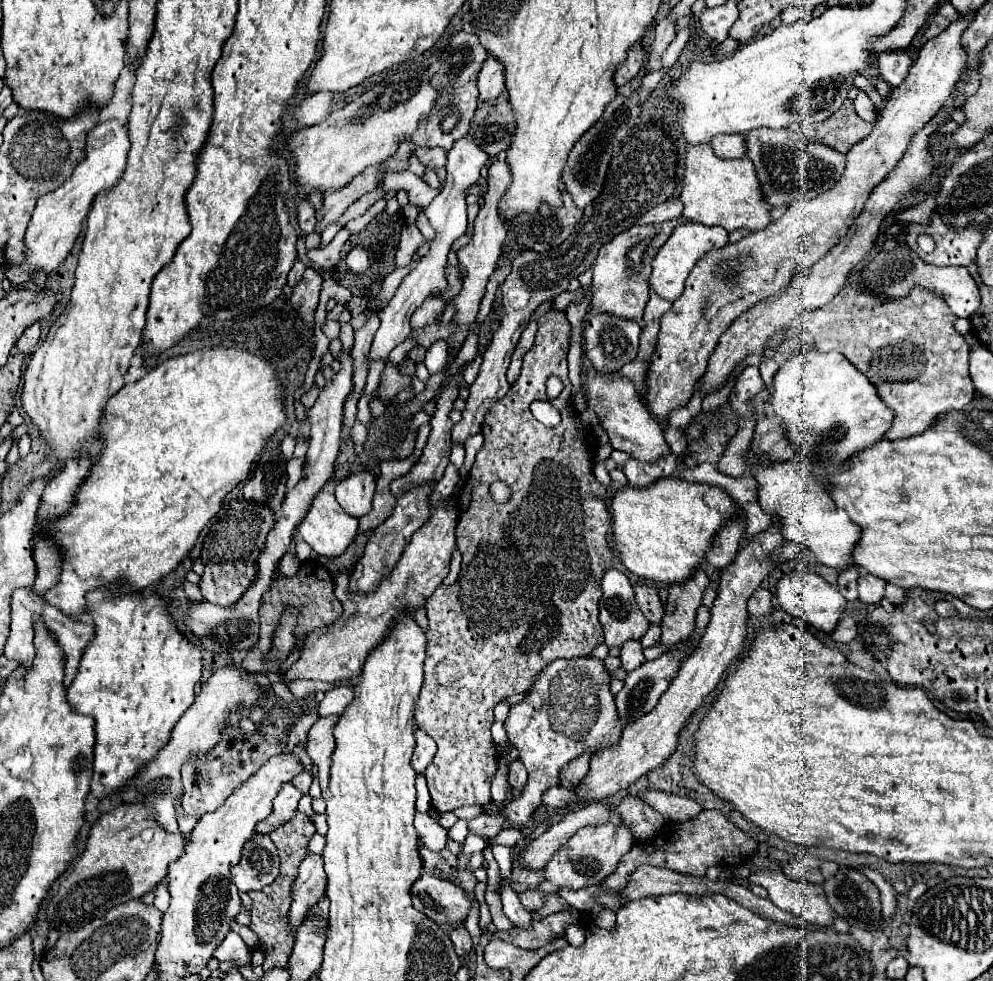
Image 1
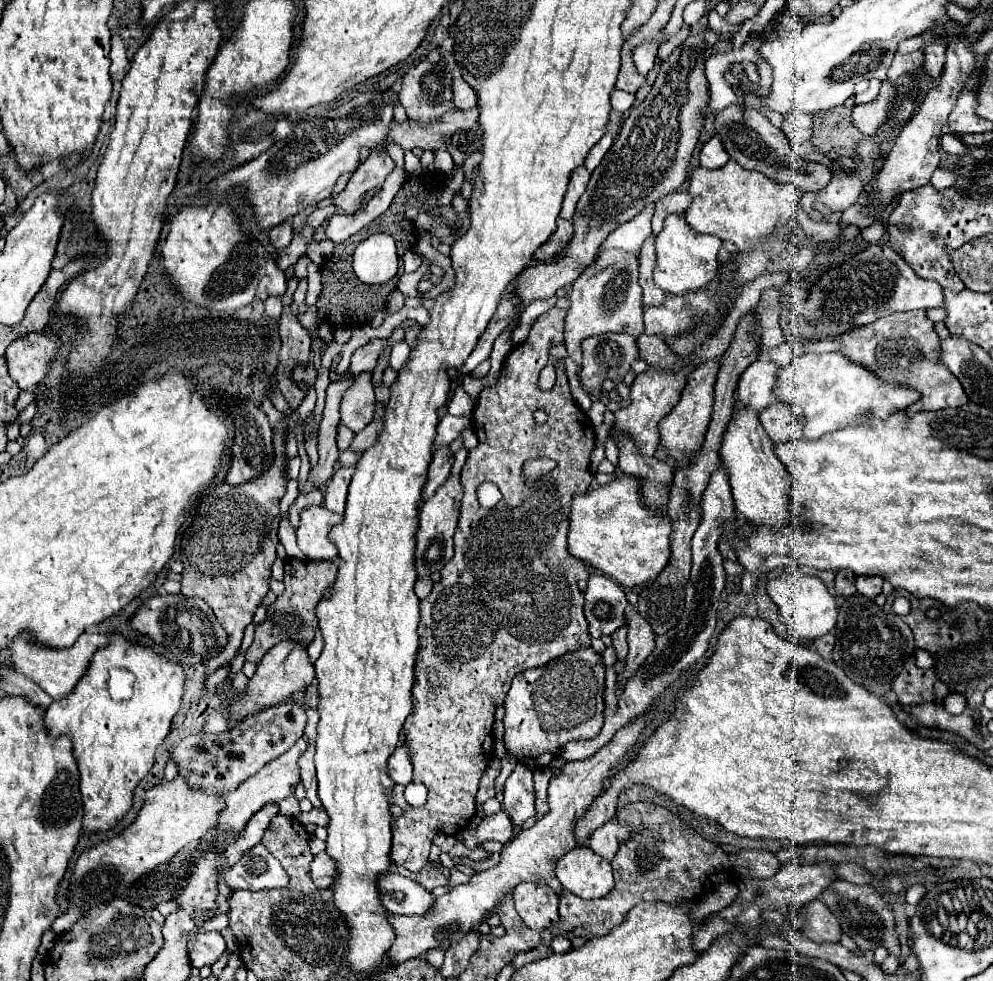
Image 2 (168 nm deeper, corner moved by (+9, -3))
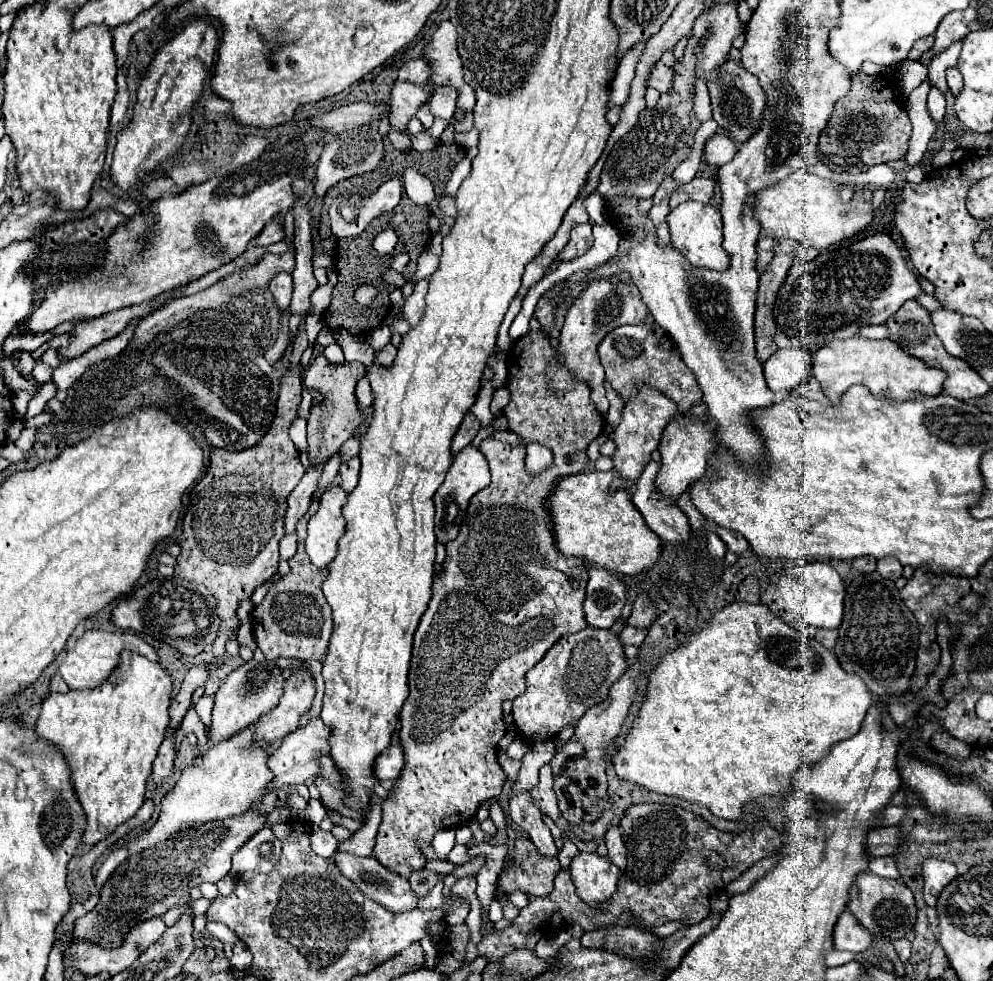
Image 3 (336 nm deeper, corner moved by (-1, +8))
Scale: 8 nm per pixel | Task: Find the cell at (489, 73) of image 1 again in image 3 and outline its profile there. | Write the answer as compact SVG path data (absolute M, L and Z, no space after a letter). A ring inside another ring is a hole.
M441 86L433 92L433 96L429 98L429 106L431 106L431 114L437 118L445 118L451 120L453 112L455 112L455 102L457 102L457 92L451 86Z

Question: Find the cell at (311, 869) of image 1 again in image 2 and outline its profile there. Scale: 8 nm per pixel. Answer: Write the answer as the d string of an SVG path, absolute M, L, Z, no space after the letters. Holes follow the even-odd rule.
M319 853L313 857L311 867L309 867L309 877L313 881L313 885L327 889L333 881L335 881L335 863L331 861L331 857L327 857L327 853Z

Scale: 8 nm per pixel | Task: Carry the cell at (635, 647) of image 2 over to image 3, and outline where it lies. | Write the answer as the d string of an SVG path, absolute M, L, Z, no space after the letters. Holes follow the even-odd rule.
M641 662L629 666L623 678L611 686L607 700L587 710L587 714L583 714L583 718L575 726L575 734L569 738L567 744L563 744L563 748L549 762L553 770L553 790L559 802L559 812L569 824L577 824L577 826L593 824L603 816L603 810L609 804L605 754L607 754L607 746L621 732L623 720L633 702L639 672L641 672Z

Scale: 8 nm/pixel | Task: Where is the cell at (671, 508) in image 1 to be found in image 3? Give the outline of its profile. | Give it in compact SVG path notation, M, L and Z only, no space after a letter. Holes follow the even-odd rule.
M579 472L571 476L563 476L557 482L557 488L551 490L551 496L547 498L545 506L551 514L551 528L555 534L555 546L559 554L567 558L583 558L593 564L603 566L605 570L611 570L613 574L639 574L641 570L653 566L661 554L661 540L655 532L649 530L645 524L641 512L633 506L627 490L615 490L609 492L611 480L617 478L617 472Z

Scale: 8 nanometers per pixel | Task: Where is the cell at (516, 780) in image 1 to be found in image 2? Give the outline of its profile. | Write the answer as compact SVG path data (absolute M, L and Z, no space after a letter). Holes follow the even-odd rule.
M517 763L513 773L505 781L503 809L515 825L523 825L529 817L535 815L533 801L535 801L533 773L527 765Z

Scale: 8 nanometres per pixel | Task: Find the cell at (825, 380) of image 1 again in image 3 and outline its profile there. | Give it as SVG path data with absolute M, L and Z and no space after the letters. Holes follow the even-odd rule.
M853 336L849 340L831 340L827 346L819 348L813 356L813 374L833 404L837 404L841 394L853 384L867 386L875 396L905 402L915 398L915 394L923 394L923 398L939 396L945 382L943 370L927 366L923 360L899 348L899 344L893 340L869 340L863 336Z

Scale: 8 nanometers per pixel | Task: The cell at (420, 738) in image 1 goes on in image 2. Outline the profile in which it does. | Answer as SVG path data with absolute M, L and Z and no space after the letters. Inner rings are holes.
M401 743L389 757L389 775L399 785L409 785L413 781L413 763L409 759L409 747Z

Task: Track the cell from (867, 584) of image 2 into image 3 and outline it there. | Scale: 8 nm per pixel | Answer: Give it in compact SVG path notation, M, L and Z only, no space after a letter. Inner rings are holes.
M887 556L877 562L877 572L883 574L883 578L887 578L887 580L897 580L903 574L903 566L897 562L897 558Z

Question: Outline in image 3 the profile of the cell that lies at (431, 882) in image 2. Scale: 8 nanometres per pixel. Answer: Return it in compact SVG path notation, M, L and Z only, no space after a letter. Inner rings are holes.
M415 870L415 874L411 874L409 878L409 884L411 884L411 890L415 892L417 898L425 898L429 894L429 890L441 880L441 874L439 872L429 872L429 870Z

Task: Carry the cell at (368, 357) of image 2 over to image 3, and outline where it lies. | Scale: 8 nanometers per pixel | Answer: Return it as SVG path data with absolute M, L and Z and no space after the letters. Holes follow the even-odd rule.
M317 356L305 376L303 384L307 388L315 388L325 396L323 406L313 406L311 414L307 418L307 454L309 454L309 466L319 466L319 462L327 462L339 446L349 440L361 422L361 412L357 408L357 398L355 398L355 386L357 382L365 376L365 372L359 372L357 362L343 362L343 364L331 364L325 356Z

